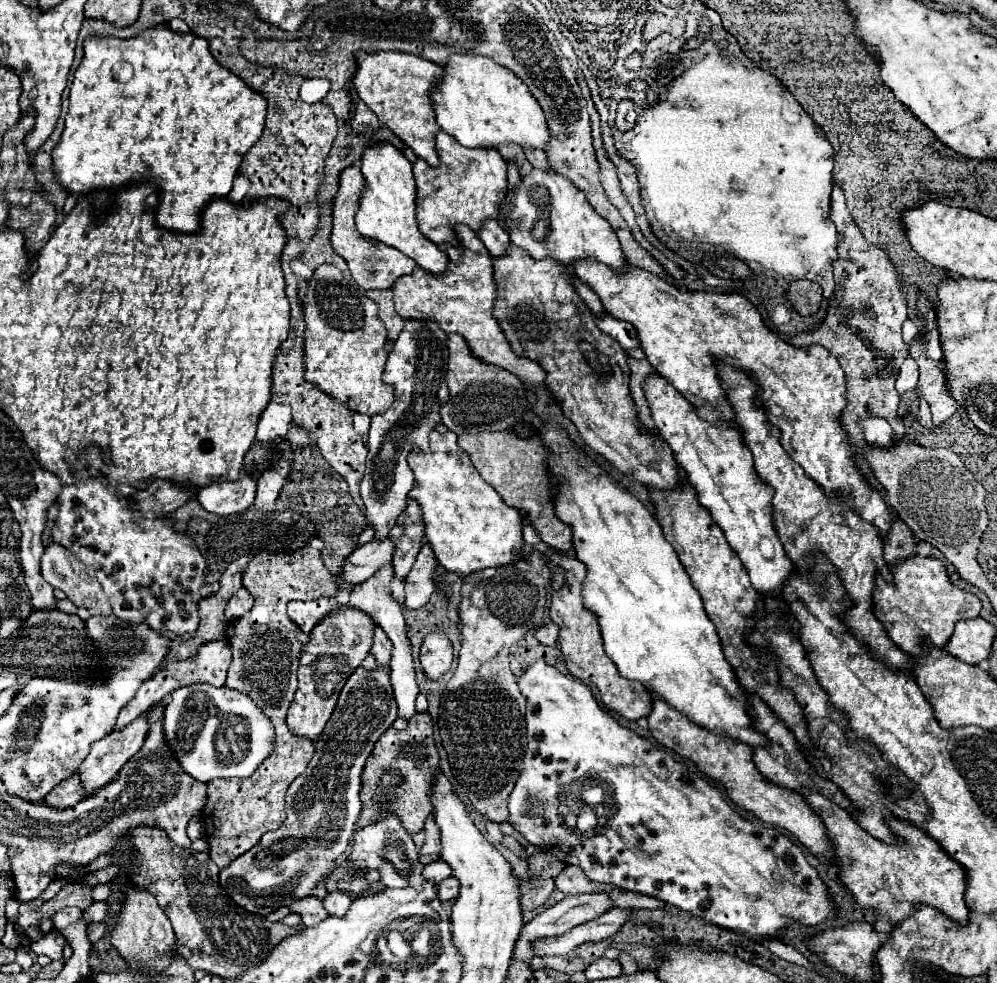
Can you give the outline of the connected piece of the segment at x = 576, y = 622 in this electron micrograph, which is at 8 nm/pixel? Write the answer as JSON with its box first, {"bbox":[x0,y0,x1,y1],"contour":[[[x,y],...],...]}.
{"bbox":[551,554,653,720],"contour":[[[551,554],[551,562],[563,566],[567,570],[567,588],[559,590],[553,596],[553,602],[551,602],[551,620],[557,622],[557,626],[561,628],[559,648],[563,652],[567,670],[571,672],[573,678],[579,678],[585,684],[595,684],[599,688],[599,692],[601,692],[603,704],[609,710],[615,710],[617,714],[621,714],[627,720],[645,718],[653,708],[651,696],[647,694],[647,690],[641,684],[633,684],[633,682],[625,680],[617,672],[617,666],[609,660],[609,656],[603,650],[603,638],[601,638],[597,614],[589,612],[589,608],[583,606],[581,590],[583,590],[583,580],[587,576],[585,564],[581,564],[579,560],[561,556],[561,554]]]}

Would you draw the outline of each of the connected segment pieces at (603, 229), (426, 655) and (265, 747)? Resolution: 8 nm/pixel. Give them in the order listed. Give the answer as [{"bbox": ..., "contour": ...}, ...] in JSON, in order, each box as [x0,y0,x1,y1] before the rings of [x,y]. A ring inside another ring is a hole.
[{"bbox":[501,170,625,274],"contour":[[[533,170],[527,174],[521,180],[517,196],[509,202],[509,208],[503,204],[501,212],[513,220],[509,226],[511,242],[527,250],[533,258],[551,258],[567,268],[577,260],[593,258],[617,274],[625,270],[623,250],[611,224],[591,208],[585,194],[577,190],[571,180],[553,170]]]},{"bbox":[421,634,453,680],"contour":[[[429,634],[421,644],[421,668],[431,680],[441,680],[453,662],[453,648],[445,634]]]},{"bbox":[163,684,275,782],"contour":[[[189,684],[189,688],[177,688],[177,692],[171,692],[171,704],[165,708],[163,728],[183,770],[201,782],[211,782],[213,778],[251,776],[269,752],[273,752],[275,740],[273,722],[261,712],[261,708],[257,708],[257,704],[253,704],[253,700],[249,700],[249,696],[245,696],[245,692],[237,692],[229,686],[213,688],[213,684]]]}]

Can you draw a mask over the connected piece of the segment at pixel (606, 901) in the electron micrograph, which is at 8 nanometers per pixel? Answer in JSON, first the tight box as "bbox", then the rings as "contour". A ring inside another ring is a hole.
{"bbox":[513,894,613,964],"contour":[[[579,894],[579,896],[565,896],[561,902],[557,902],[555,906],[547,908],[547,910],[541,912],[541,914],[537,914],[531,922],[527,922],[527,924],[523,926],[521,936],[519,936],[517,944],[515,944],[515,954],[513,954],[513,958],[531,964],[531,960],[533,960],[533,956],[535,956],[533,950],[531,950],[531,942],[533,942],[533,940],[545,938],[545,936],[557,936],[557,934],[563,934],[563,932],[571,930],[573,926],[577,926],[577,924],[589,922],[589,920],[601,916],[601,912],[607,912],[611,906],[613,906],[613,900],[611,900],[611,896],[607,896],[607,894]]]}

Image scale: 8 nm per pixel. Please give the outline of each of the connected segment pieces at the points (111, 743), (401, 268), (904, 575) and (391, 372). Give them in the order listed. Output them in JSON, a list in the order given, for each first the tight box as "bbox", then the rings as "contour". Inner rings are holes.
[{"bbox":[77,712,149,794],"contour":[[[145,712],[133,724],[125,726],[123,730],[111,732],[109,736],[105,736],[103,740],[91,746],[89,756],[83,760],[83,764],[77,770],[81,774],[87,794],[95,792],[97,788],[105,786],[109,780],[117,776],[121,766],[143,746],[147,730],[149,724]]]},{"bbox":[331,166,415,290],"contour":[[[349,166],[339,176],[339,192],[333,202],[333,232],[331,232],[331,244],[337,254],[347,262],[351,278],[357,282],[363,290],[387,290],[393,288],[395,280],[413,272],[415,260],[401,254],[393,246],[381,244],[373,238],[365,238],[357,232],[355,226],[355,214],[359,208],[359,194],[365,190],[365,178],[357,166]]]},{"bbox":[873,556,981,656],"contour":[[[913,556],[897,566],[891,566],[891,574],[891,584],[877,578],[877,588],[873,592],[875,614],[883,622],[891,640],[913,656],[925,656],[925,652],[929,652],[929,642],[937,648],[945,648],[955,624],[959,620],[977,618],[981,612],[981,600],[975,594],[953,586],[945,564],[937,558]]]},{"bbox":[361,320,449,538],"contour":[[[405,320],[383,372],[383,380],[395,386],[395,402],[385,414],[371,418],[367,470],[361,480],[361,498],[365,502],[367,520],[375,528],[375,538],[389,536],[389,530],[405,508],[405,498],[413,488],[413,472],[407,456],[415,446],[419,446],[421,452],[429,452],[429,432],[441,424],[441,408],[449,400],[445,384],[447,358],[447,334],[437,326],[437,322]]]}]

